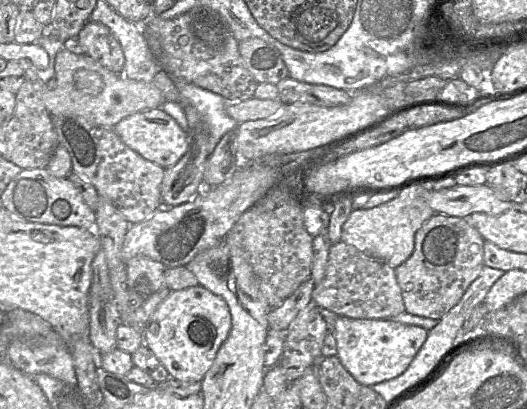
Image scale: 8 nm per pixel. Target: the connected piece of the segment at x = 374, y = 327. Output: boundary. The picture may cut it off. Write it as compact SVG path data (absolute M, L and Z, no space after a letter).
M338 316L333 323L337 358L351 376L364 386L372 386L400 376L426 341L428 331L416 325L390 319L353 319Z

